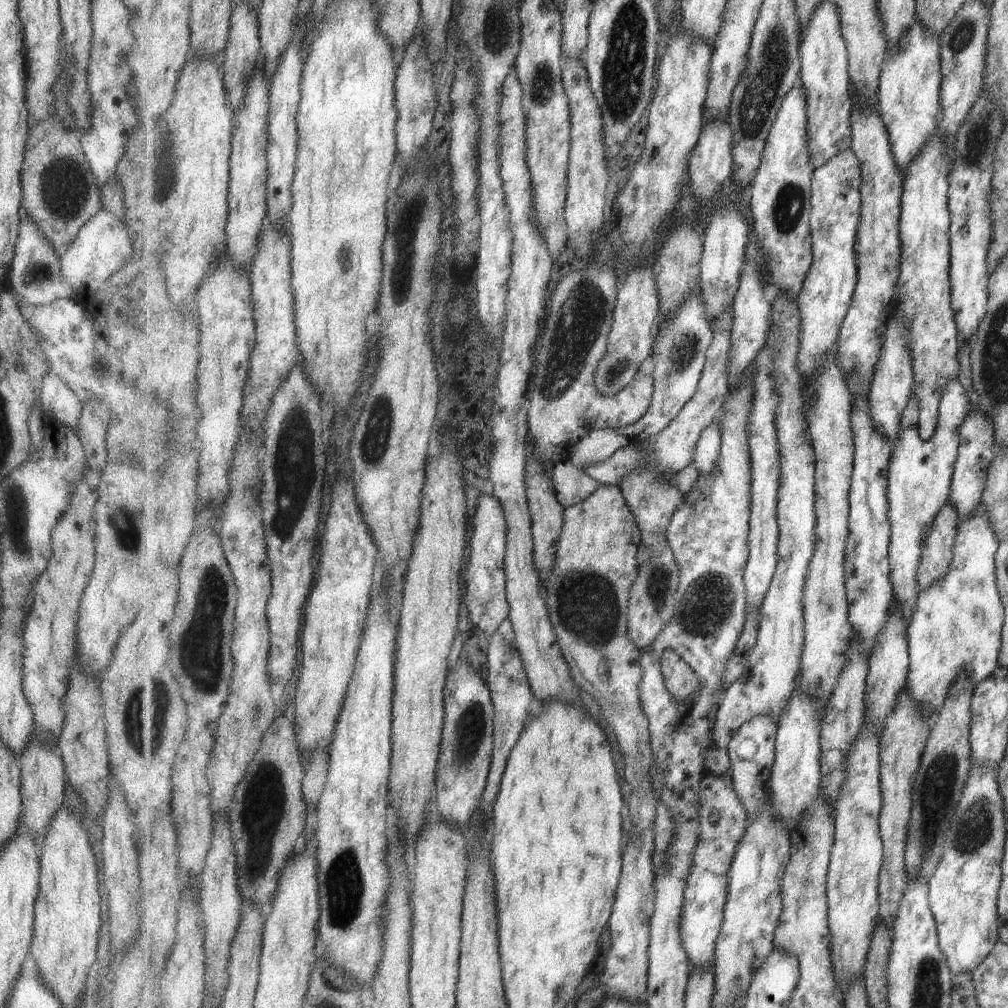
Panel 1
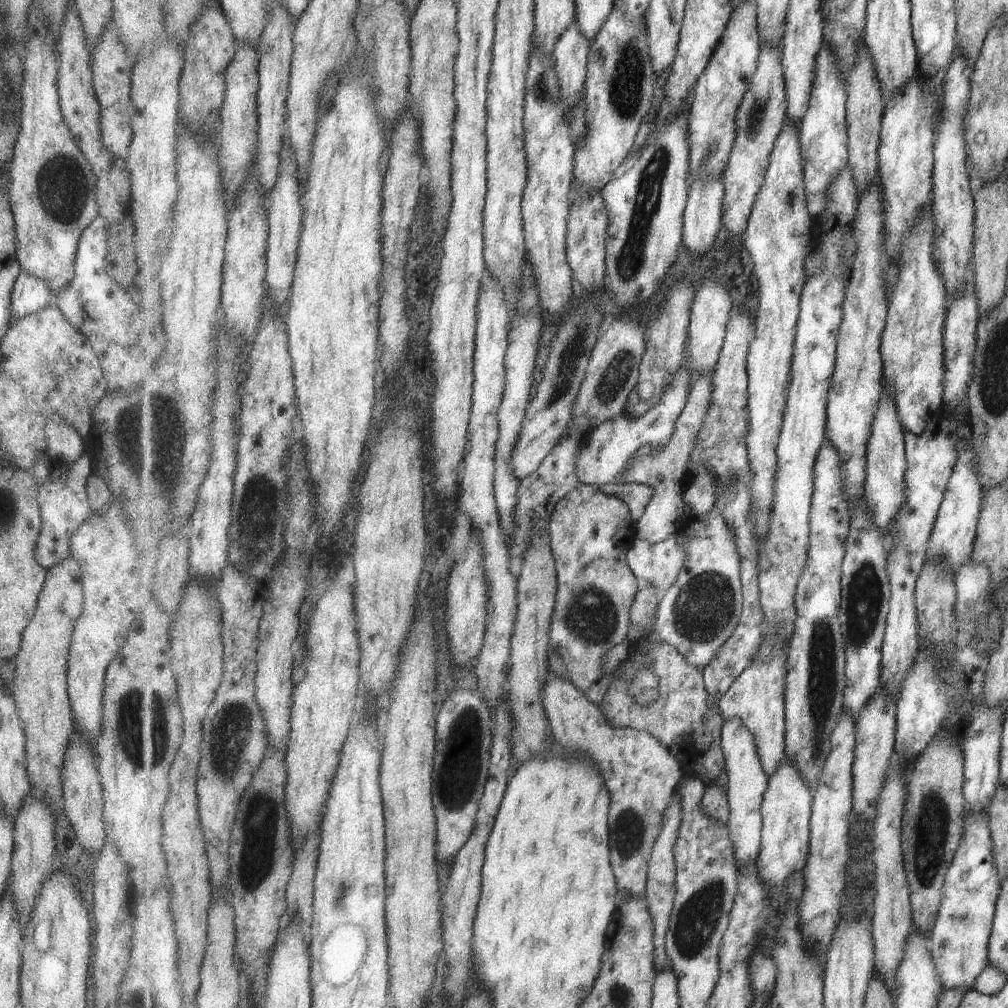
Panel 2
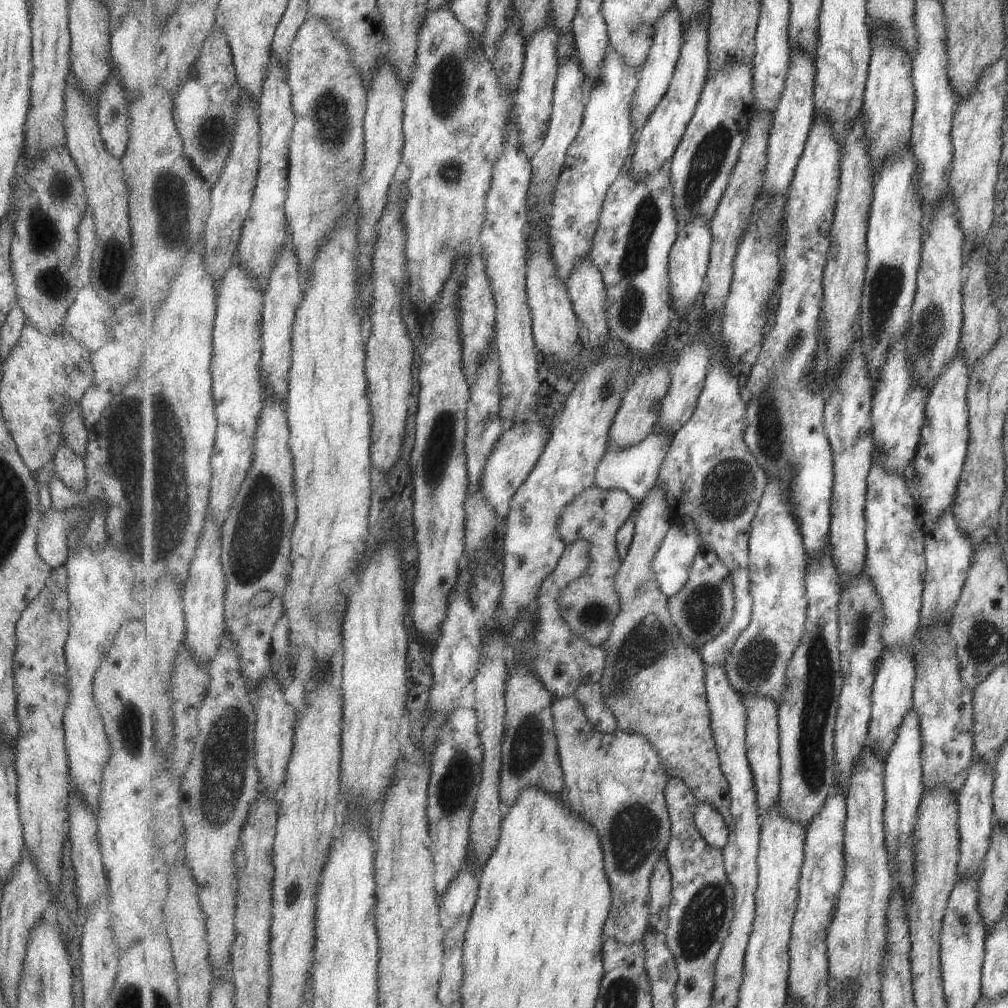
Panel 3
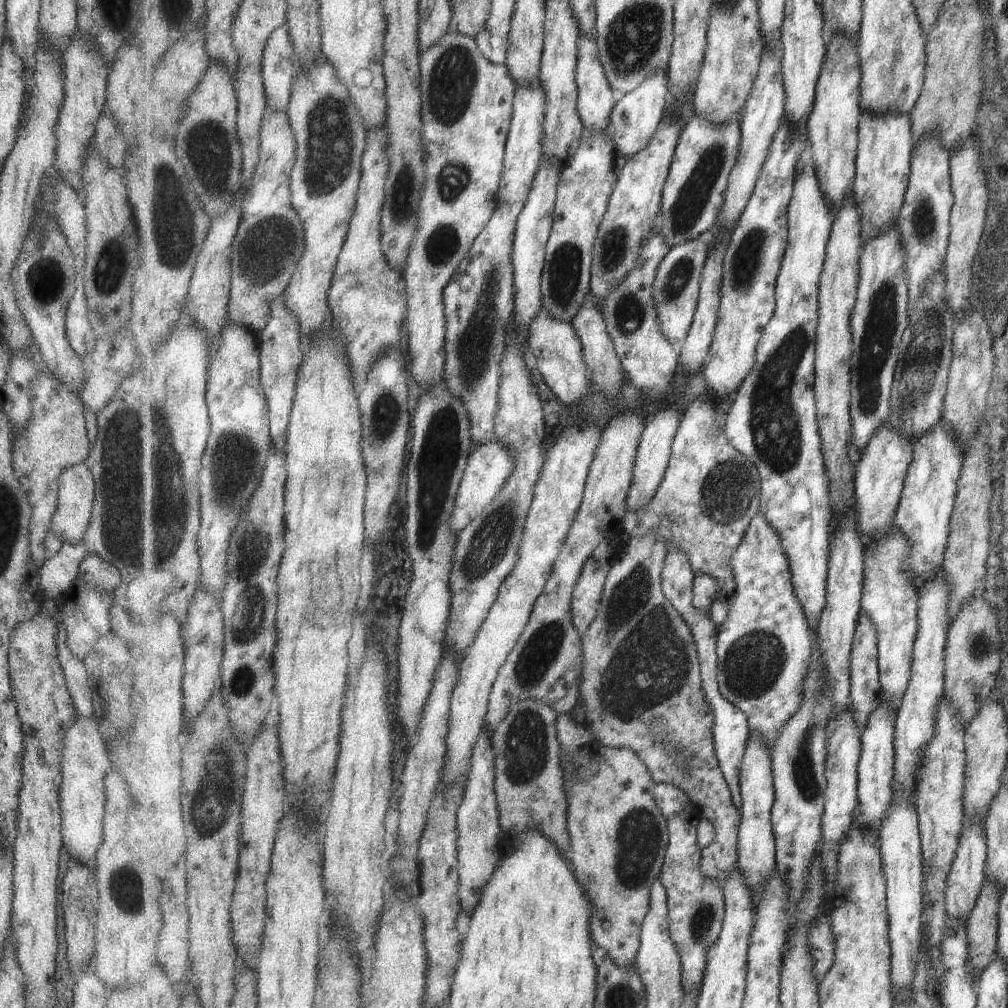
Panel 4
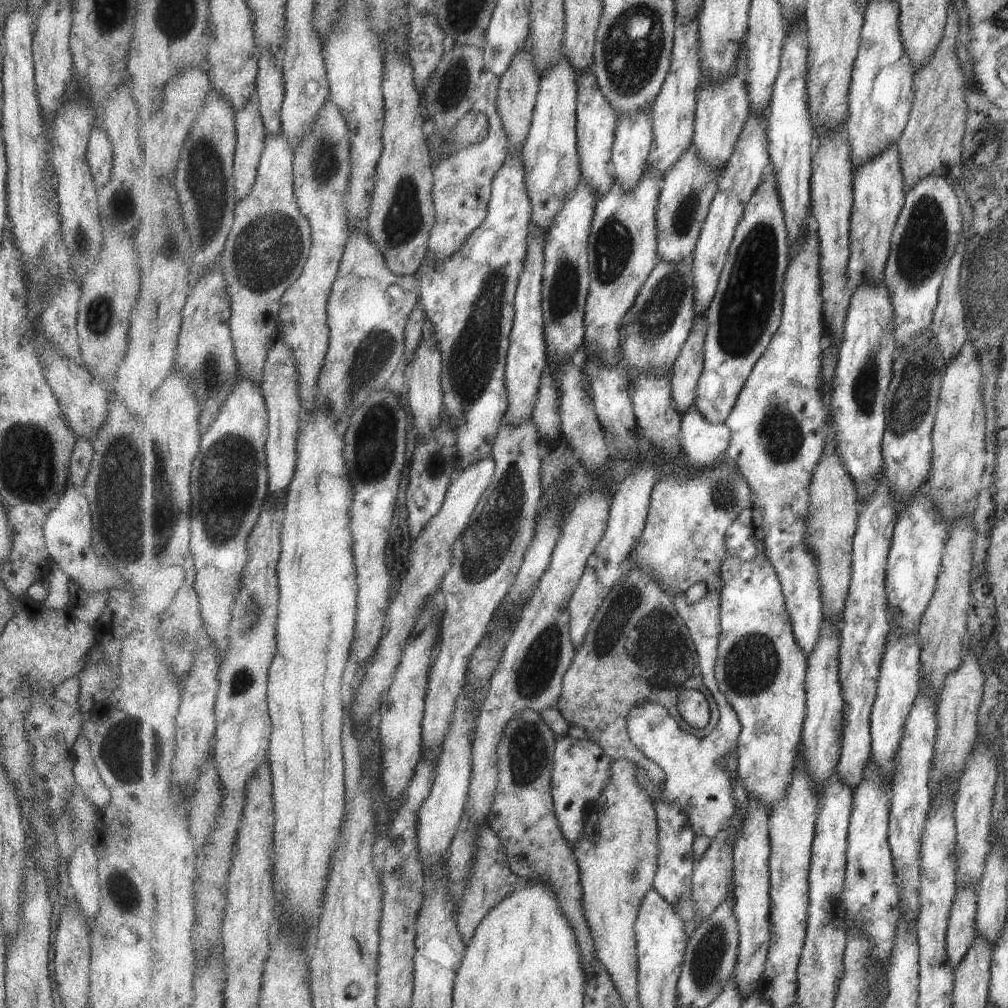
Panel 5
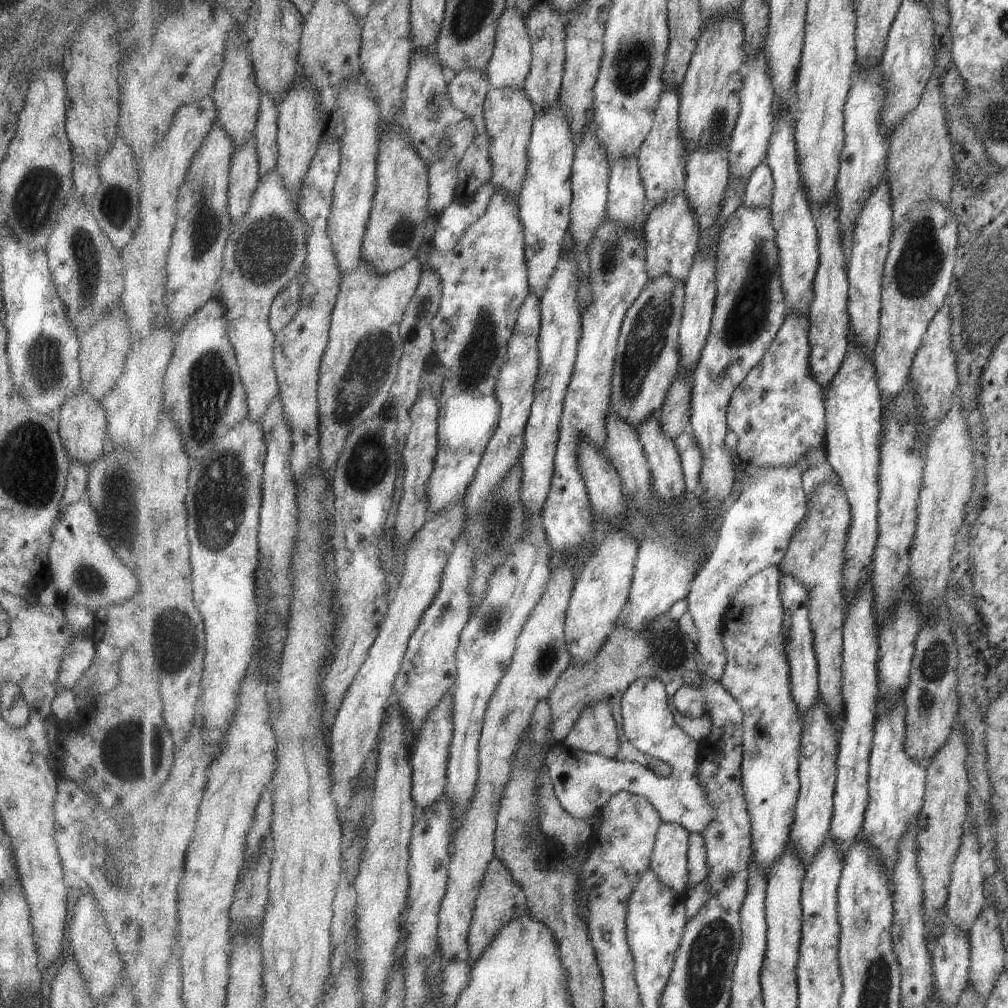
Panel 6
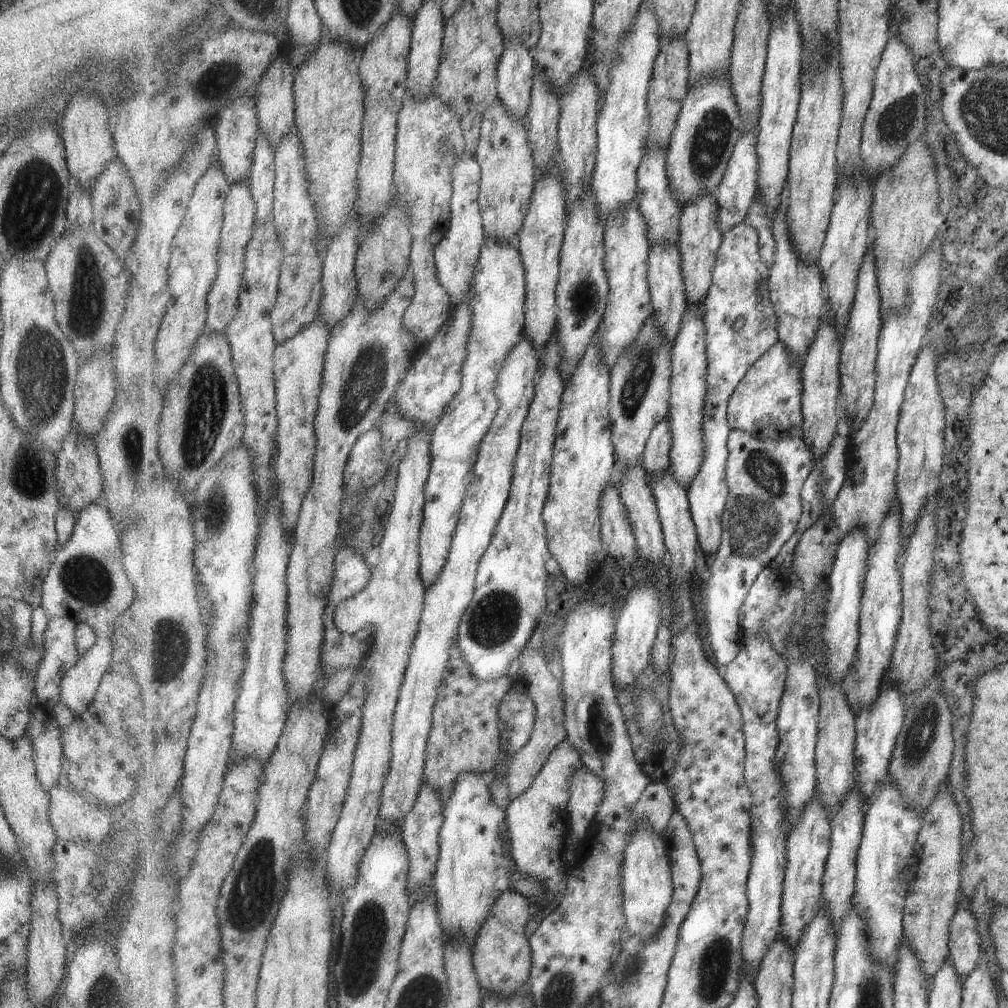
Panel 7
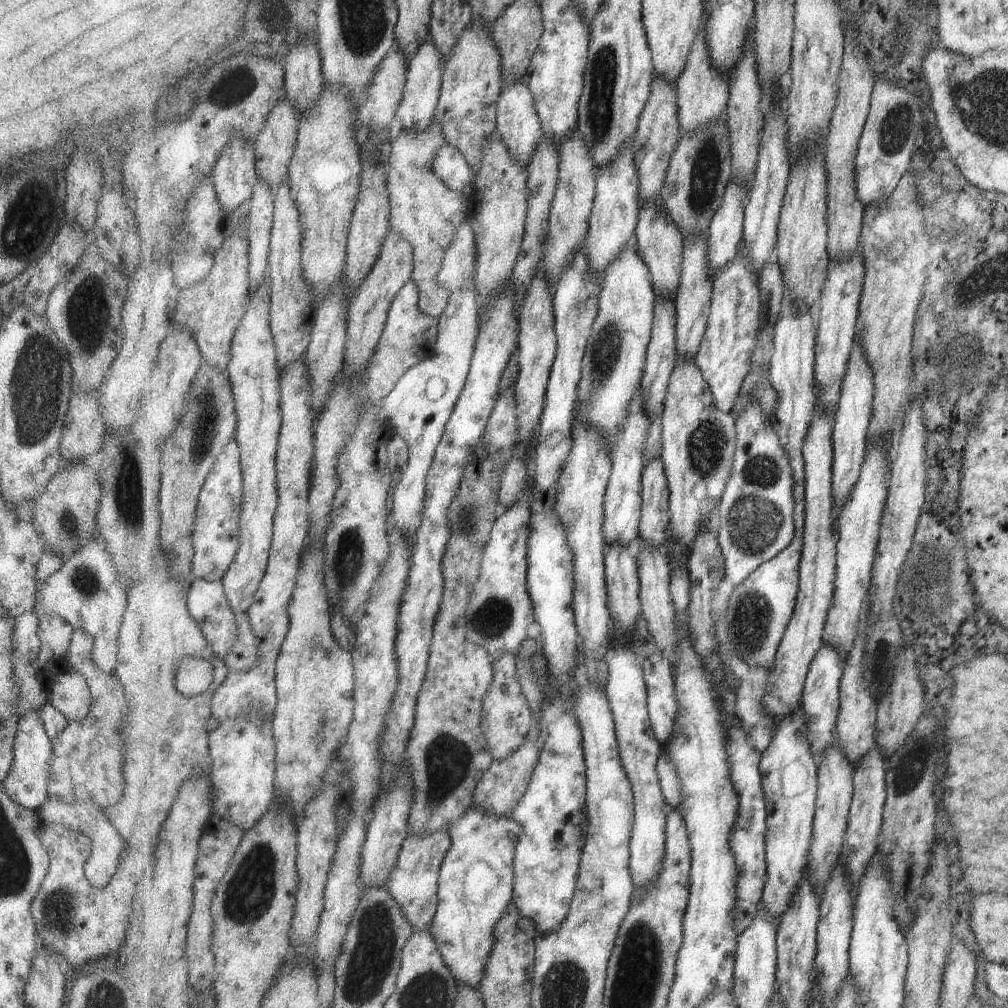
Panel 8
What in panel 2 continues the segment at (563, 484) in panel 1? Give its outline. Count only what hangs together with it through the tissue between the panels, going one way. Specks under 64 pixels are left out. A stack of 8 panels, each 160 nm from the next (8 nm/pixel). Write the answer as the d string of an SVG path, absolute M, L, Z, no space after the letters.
M615 482L615 484L598 487L604 494L612 495L623 500L623 502L629 506L629 510L631 510L631 513L633 514L635 523L643 518L647 506L649 506L649 502L651 502L651 498L653 498L651 486L638 483Z

